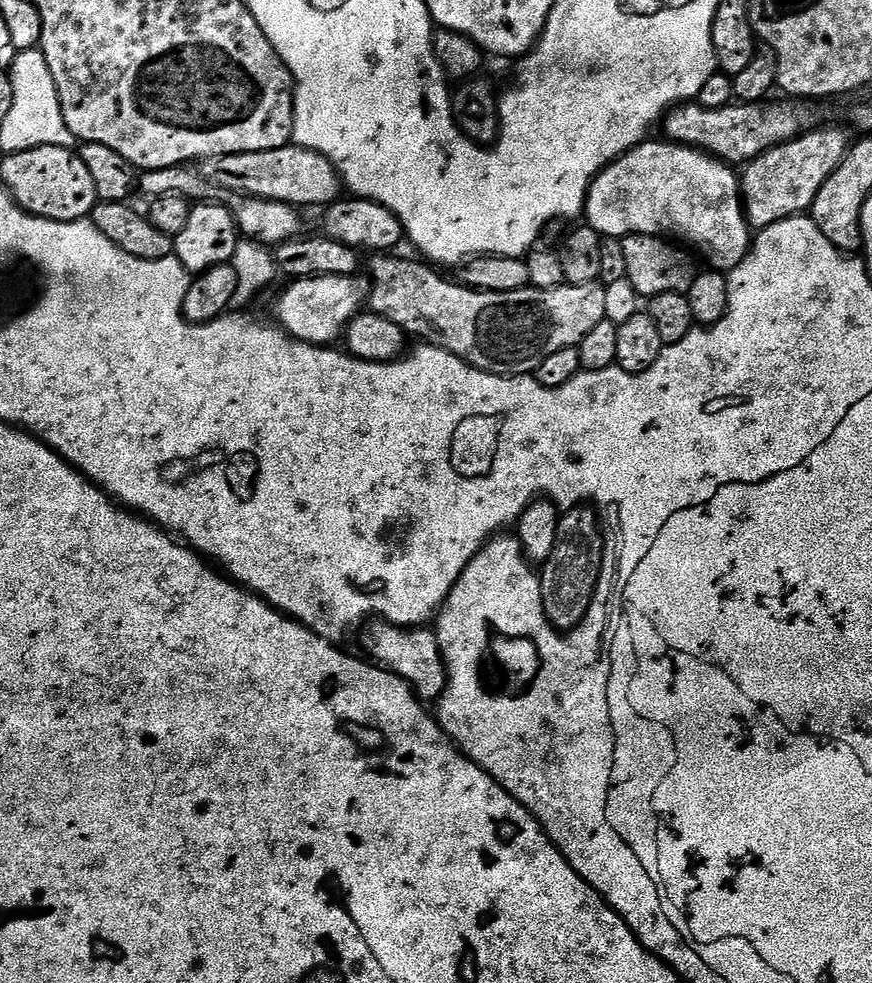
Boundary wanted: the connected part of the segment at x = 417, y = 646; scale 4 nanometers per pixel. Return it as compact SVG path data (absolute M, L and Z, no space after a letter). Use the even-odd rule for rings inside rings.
M368 622L363 628L360 644L364 647L365 657L371 658L388 672L400 676L412 687L412 691L421 701L439 701L440 695L444 693L444 688L448 684L448 670L444 667L444 655L440 652L438 638L431 627Z

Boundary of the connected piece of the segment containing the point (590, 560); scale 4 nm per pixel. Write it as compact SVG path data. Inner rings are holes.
M592 506L567 509L558 522L558 538L554 538L554 550L538 572L544 617L557 630L569 630L579 625L591 605L592 594L600 583L604 540L600 537L599 527L601 528L598 512Z

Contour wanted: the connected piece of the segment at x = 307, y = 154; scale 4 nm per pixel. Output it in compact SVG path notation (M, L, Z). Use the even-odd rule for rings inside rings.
M299 146L215 156L199 161L198 171L201 178L217 189L225 188L228 194L277 200L280 204L291 204L300 210L333 204L342 192L342 181L331 162L322 154Z

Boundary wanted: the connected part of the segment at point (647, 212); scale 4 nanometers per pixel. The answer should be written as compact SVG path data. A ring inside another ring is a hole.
M645 142L631 148L595 176L588 185L588 196L584 201L583 215L588 216L587 227L599 232L601 237L658 236L685 245L693 244L712 263L709 265L715 271L731 272L744 261L750 247L750 229L744 219L737 173L732 173L735 171L729 165L707 152L683 144L663 143Z

